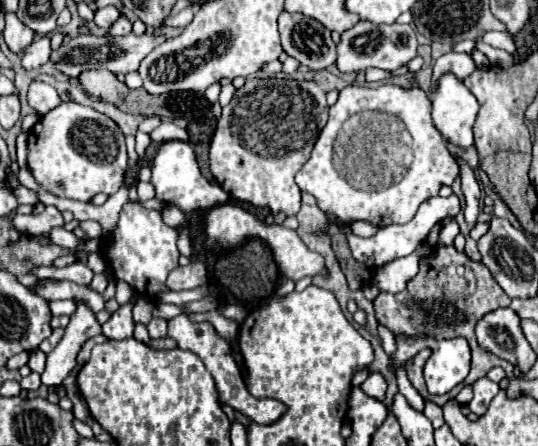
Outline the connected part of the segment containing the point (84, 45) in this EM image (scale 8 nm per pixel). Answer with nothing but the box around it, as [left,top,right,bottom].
[52,29,166,77]

